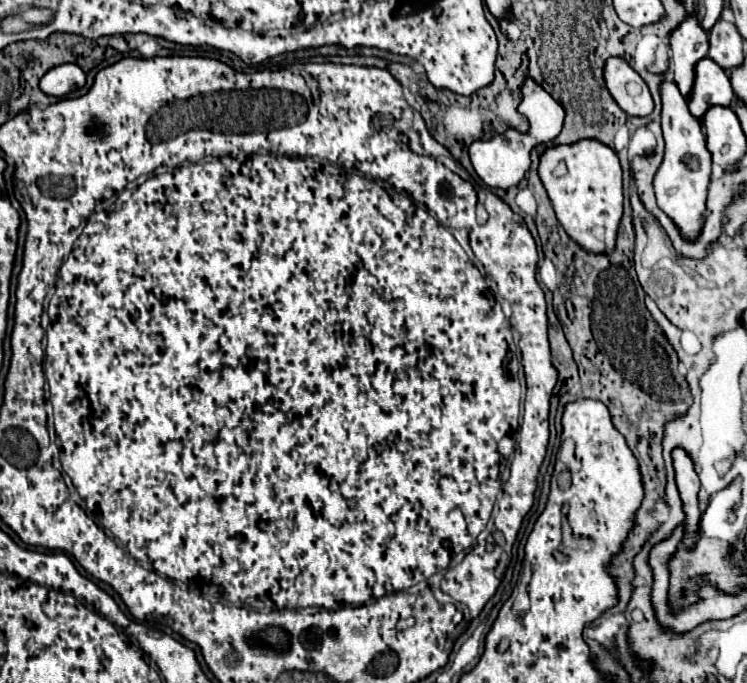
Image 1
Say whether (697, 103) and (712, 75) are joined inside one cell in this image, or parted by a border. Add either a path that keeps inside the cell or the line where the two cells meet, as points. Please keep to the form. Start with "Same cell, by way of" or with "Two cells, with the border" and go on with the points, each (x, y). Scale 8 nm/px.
Same cell, by way of (703, 89)

